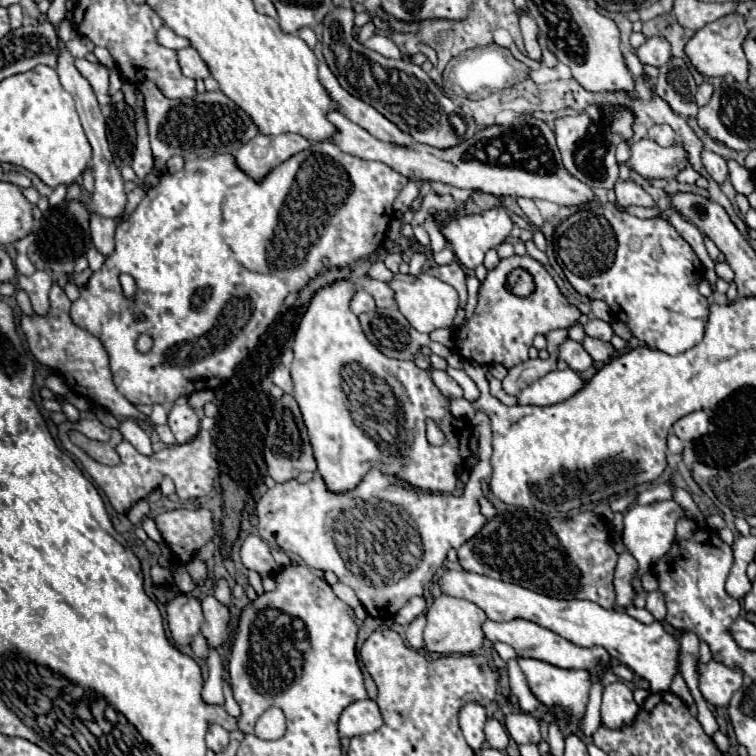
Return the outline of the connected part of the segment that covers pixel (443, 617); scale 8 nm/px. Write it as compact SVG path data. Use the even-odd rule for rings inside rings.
M439 596L427 608L427 626L425 626L425 648L437 654L471 654L483 646L483 622L487 620L485 612L461 598L453 596Z

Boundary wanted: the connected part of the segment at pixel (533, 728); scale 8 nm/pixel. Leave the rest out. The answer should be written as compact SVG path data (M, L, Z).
M509 714L505 716L505 726L509 730L509 736L521 746L521 744L539 744L541 738L541 728L537 718L531 714Z

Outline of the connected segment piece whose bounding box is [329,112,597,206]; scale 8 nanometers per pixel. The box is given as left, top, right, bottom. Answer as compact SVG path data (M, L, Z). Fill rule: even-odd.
M331 112L329 120L337 126L337 136L333 136L333 144L357 158L379 160L401 176L415 180L419 184L421 200L425 194L429 194L429 184L433 180L457 188L489 192L495 196L551 200L561 206L583 206L587 202L597 200L597 194L587 184L565 172L553 130L543 120L531 114L521 114L515 122L501 124L501 132L499 126L489 126L477 132L471 140L465 140L449 150L439 150L417 142L413 142L411 146L399 146L393 142L377 140L365 128L353 124L341 112Z

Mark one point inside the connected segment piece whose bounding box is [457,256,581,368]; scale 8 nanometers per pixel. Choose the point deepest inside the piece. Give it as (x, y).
(502, 329)

